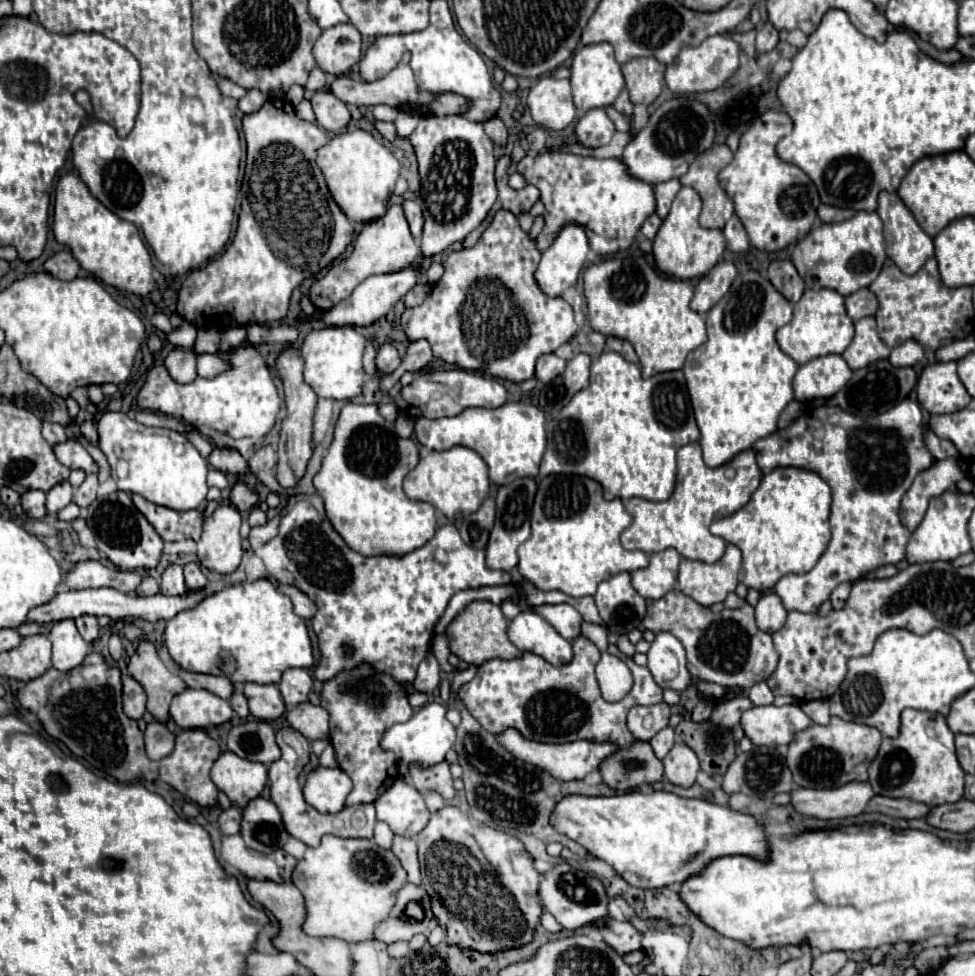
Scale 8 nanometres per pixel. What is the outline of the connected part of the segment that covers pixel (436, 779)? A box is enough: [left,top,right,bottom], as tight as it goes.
[409,763,455,801]

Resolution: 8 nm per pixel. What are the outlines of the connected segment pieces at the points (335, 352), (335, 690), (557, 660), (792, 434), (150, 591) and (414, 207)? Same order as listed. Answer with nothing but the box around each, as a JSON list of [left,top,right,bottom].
[[301,327,365,401],[321,663,413,805],[507,611,573,665],[753,399,935,613],[137,577,159,595],[401,199,423,241]]

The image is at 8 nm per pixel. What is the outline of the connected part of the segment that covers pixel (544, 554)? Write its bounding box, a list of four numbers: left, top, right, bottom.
[519,475,649,597]

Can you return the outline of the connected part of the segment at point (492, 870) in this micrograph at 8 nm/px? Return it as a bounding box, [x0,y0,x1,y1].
[419,805,541,953]

